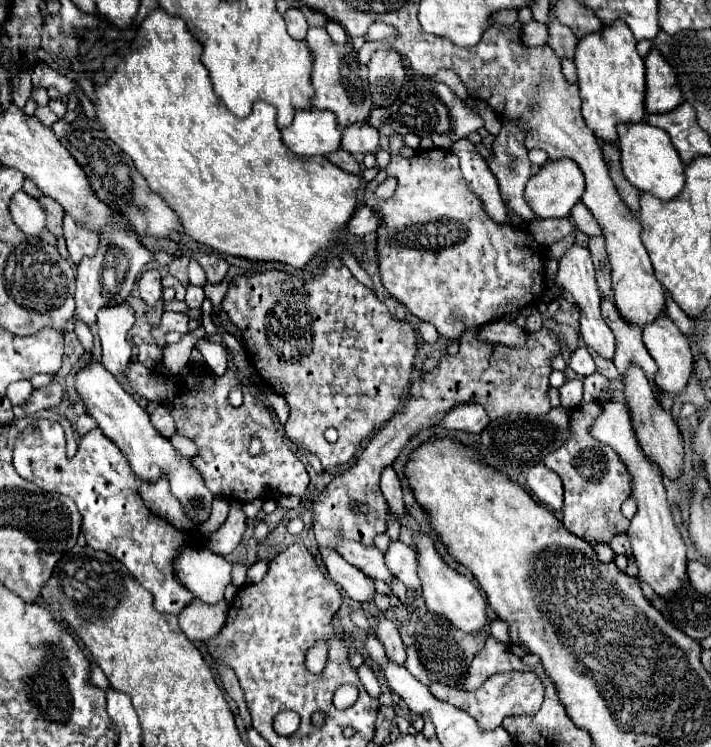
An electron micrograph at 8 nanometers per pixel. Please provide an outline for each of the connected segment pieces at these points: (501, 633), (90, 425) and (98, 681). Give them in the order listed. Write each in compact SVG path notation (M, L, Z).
M495 618L491 620L489 624L489 632L495 640L499 640L501 644L509 644L509 630L507 630L507 622L501 620L501 618Z
M83 414L83 416L79 416L79 420L77 420L77 424L75 424L75 430L77 430L77 434L79 436L85 436L89 430L93 430L97 426L97 422L89 416L89 414Z
M91 662L91 682L95 684L95 686L99 686L99 688L107 688L109 686L109 682L107 682L107 678L105 678L105 674L103 674L103 670L95 664L95 662Z

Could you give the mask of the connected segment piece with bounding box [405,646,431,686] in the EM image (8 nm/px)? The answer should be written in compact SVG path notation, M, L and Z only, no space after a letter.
M407 646L405 648L407 650L407 662L405 662L405 668L421 682L421 684L425 684L425 686L429 686L431 684L431 680L427 678L427 674L425 674L425 668L421 666L421 662L419 662L419 658L417 658L417 650L413 648L413 646Z

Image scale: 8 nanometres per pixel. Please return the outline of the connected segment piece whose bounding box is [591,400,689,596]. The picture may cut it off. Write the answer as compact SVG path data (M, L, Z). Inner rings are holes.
M603 402L603 414L595 420L591 434L601 440L603 444L611 446L623 462L627 464L629 472L633 474L633 498L639 504L639 510L635 514L635 518L631 520L629 526L629 540L633 546L633 554L637 558L637 566L639 566L639 578L643 582L647 582L657 596L667 596L673 594L677 590L681 590L683 586L689 584L687 578L687 548L685 542L679 534L679 530L673 524L673 516L669 510L669 502L665 496L665 488L661 484L661 472L655 464L651 464L647 460L647 456L643 454L643 450L639 448L637 436L633 432L633 426L627 424L631 422L631 416L627 412L627 408L619 402Z

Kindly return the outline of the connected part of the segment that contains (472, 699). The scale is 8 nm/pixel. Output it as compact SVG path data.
M507 672L507 674L495 674L491 676L481 688L473 692L455 692L455 688L439 688L433 690L433 696L441 702L449 702L455 708L461 708L469 716L473 716L481 730L495 730L501 726L505 716L515 714L537 714L543 702L543 684L535 674L523 674L523 672Z

